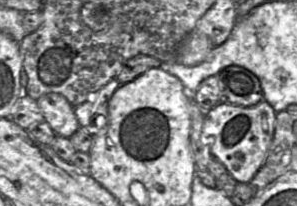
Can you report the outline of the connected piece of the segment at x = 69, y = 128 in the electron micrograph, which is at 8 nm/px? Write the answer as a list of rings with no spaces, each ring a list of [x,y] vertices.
[[[58,93],[42,95],[37,101],[45,122],[56,136],[70,138],[80,125],[74,113],[74,107]]]

